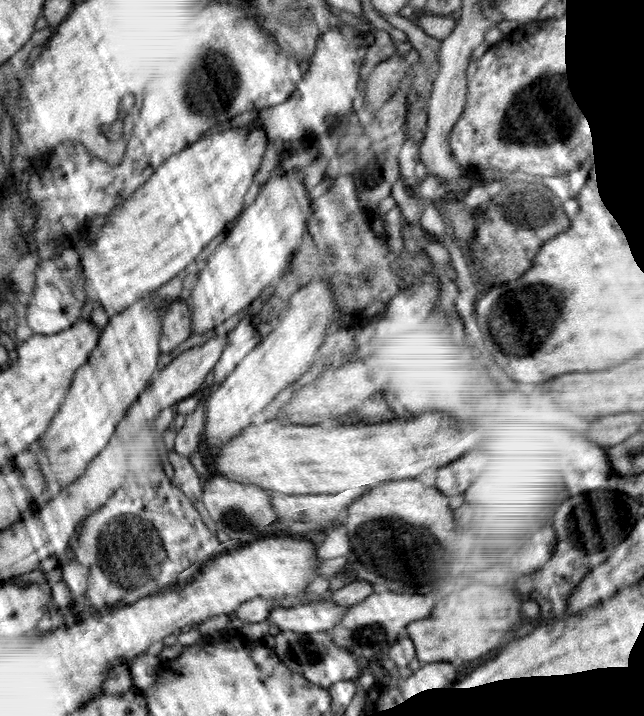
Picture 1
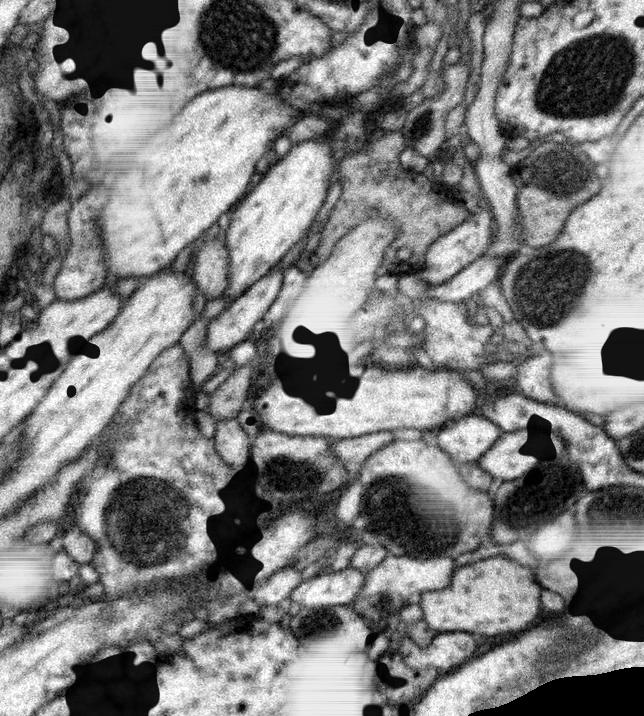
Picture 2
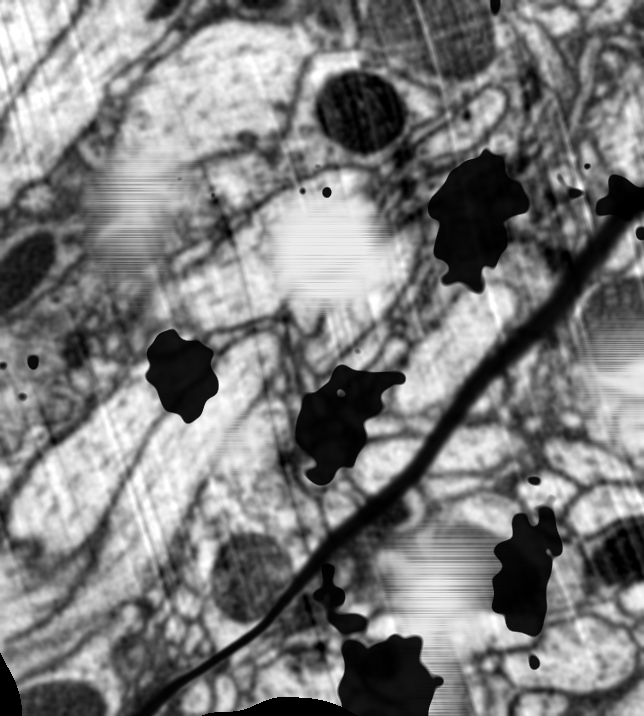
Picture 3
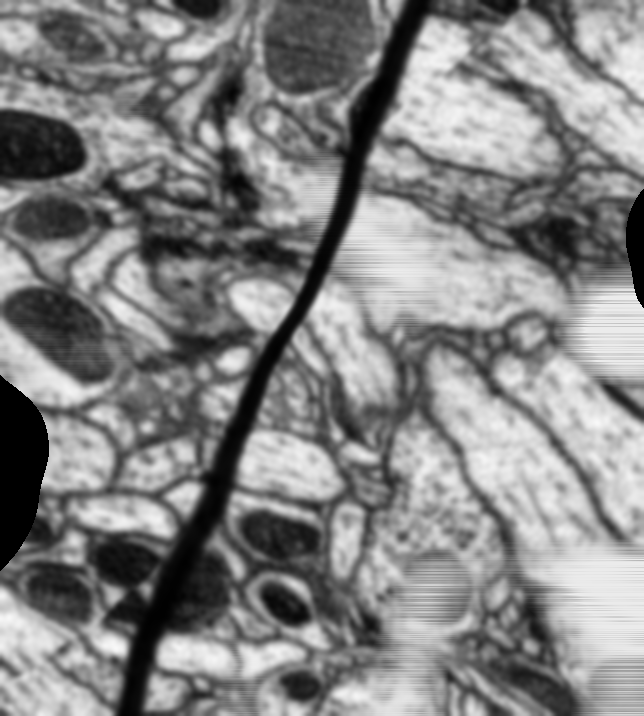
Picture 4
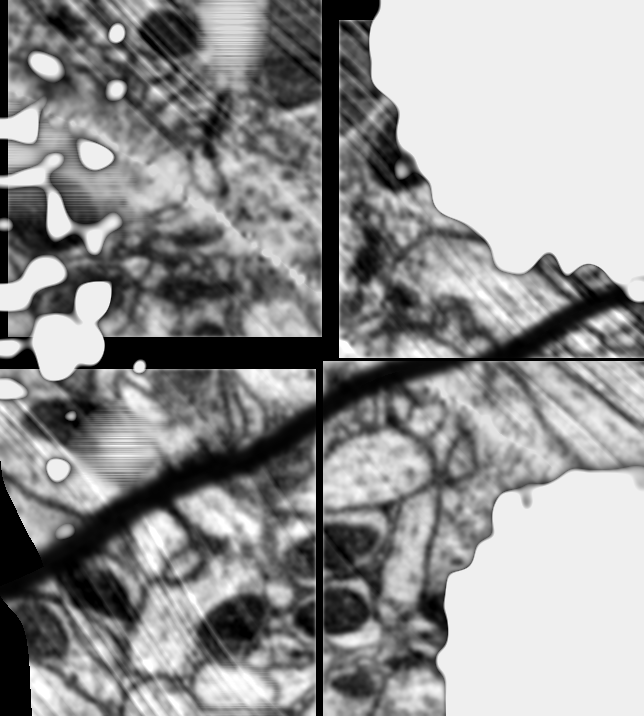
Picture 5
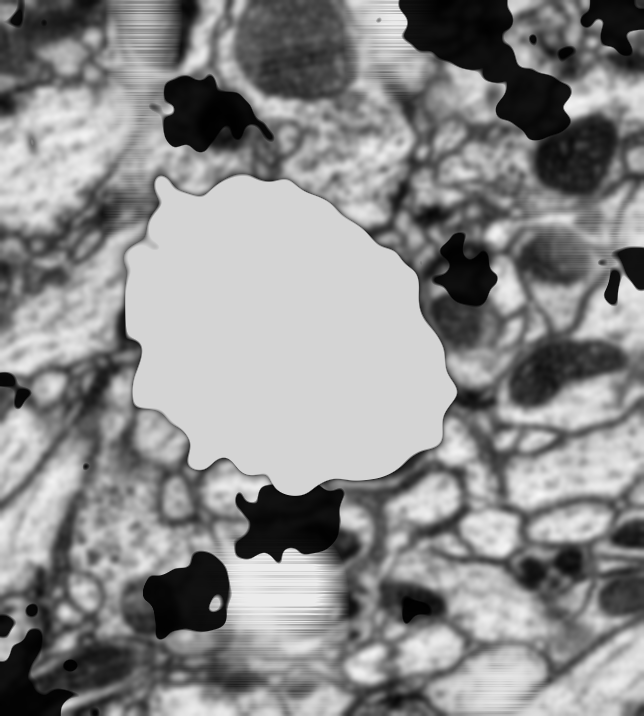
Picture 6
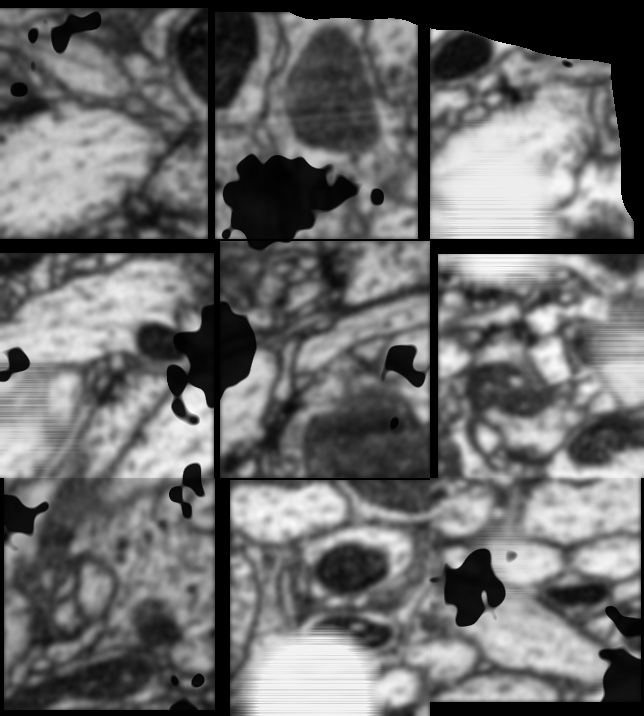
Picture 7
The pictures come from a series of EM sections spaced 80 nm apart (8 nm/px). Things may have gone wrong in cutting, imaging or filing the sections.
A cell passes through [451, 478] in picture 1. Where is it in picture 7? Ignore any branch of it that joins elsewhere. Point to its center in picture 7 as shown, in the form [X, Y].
[520, 562]

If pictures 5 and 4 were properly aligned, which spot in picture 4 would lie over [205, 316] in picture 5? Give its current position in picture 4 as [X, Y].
[174, 268]

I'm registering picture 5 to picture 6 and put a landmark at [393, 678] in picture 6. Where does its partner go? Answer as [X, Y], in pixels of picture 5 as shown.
[254, 705]

